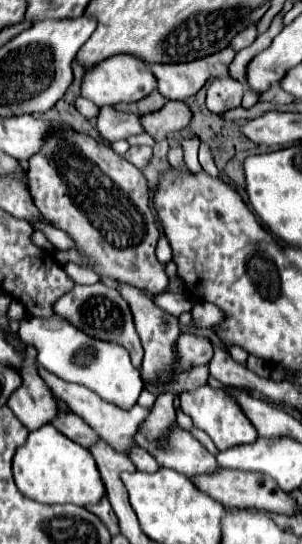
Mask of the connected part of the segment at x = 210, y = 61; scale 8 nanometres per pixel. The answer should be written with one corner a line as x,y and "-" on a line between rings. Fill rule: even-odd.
227,47
223,53
215,53
211,57
203,57
191,63
155,63
151,65
157,81
159,93
163,93
169,101
185,101
193,97
207,81
217,77
227,77
229,63
233,61
235,53

